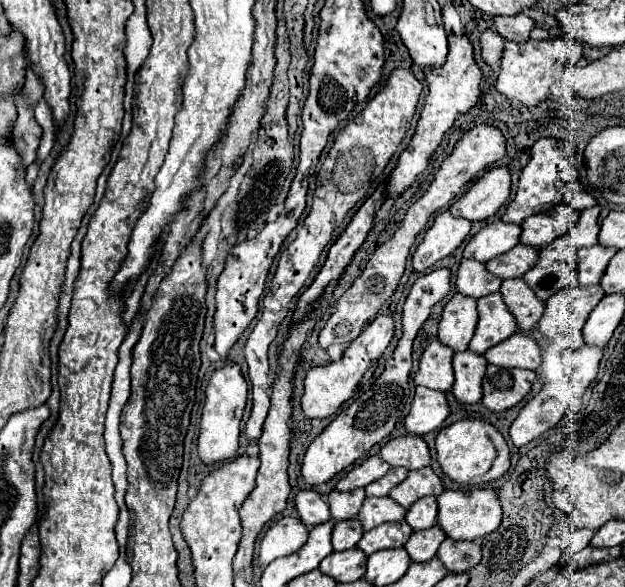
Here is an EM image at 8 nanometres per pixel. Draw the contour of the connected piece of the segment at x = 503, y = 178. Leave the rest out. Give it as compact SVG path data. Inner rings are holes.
M492 167L490 171L486 171L458 201L452 203L450 213L454 213L454 217L466 217L468 221L482 221L492 217L510 197L510 173L506 167Z

